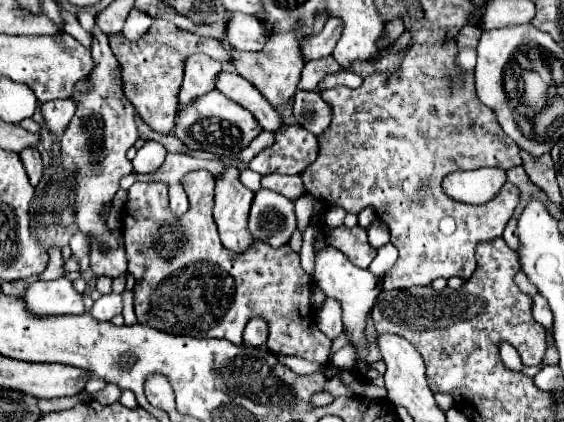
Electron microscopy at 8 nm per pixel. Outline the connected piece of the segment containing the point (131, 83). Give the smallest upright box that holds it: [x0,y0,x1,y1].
[110,21,238,135]

